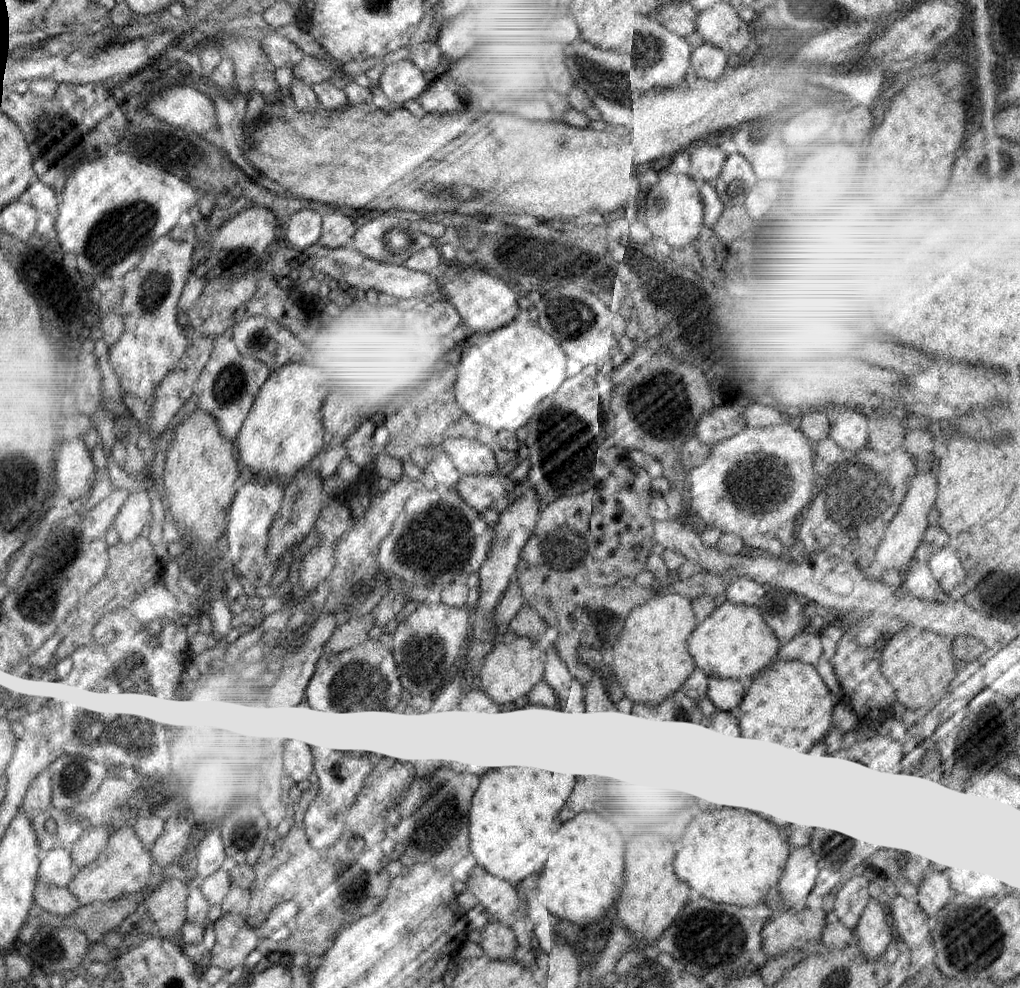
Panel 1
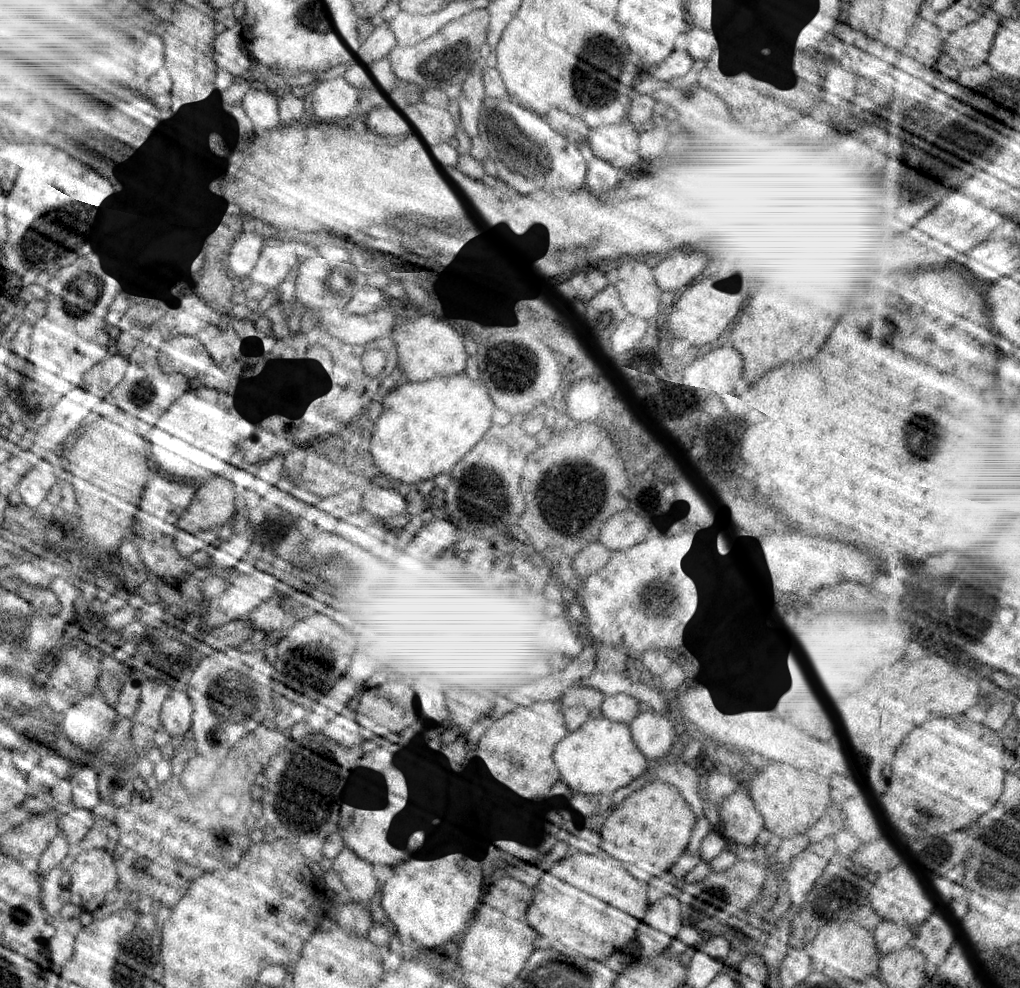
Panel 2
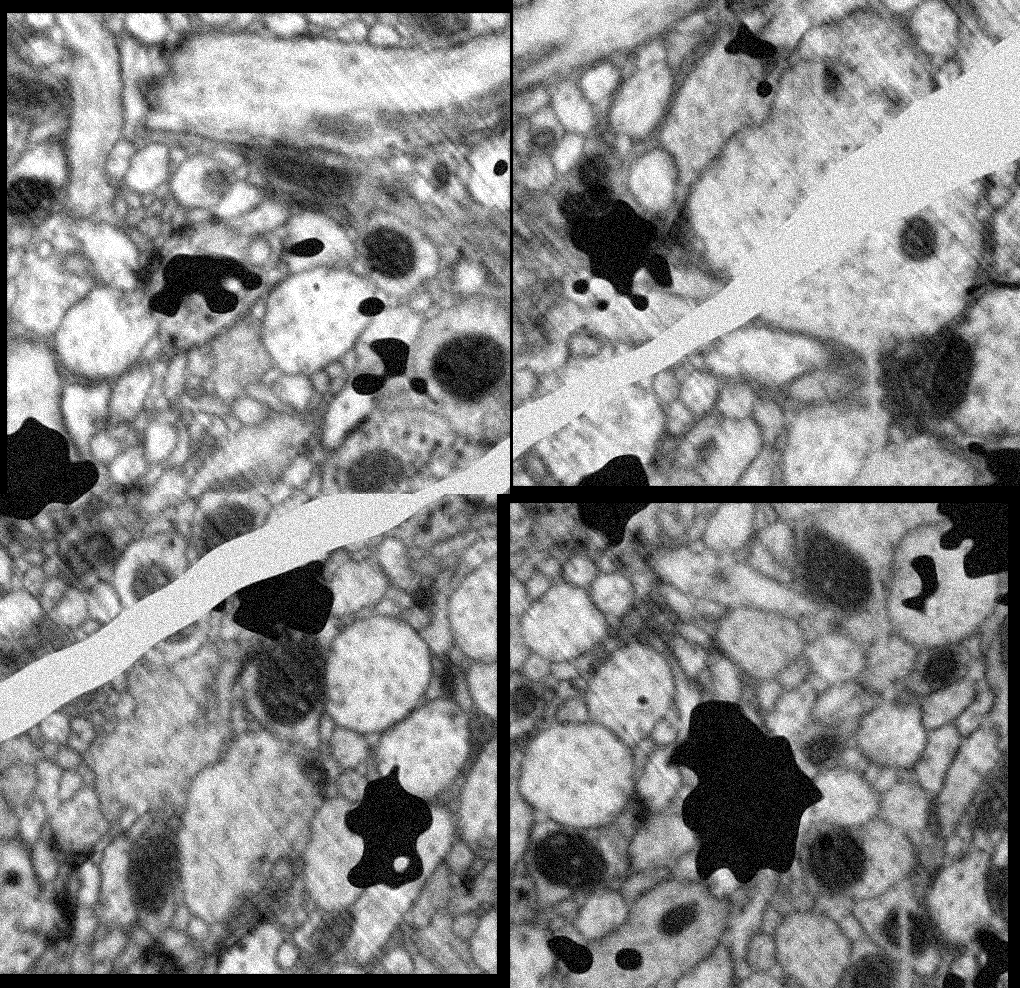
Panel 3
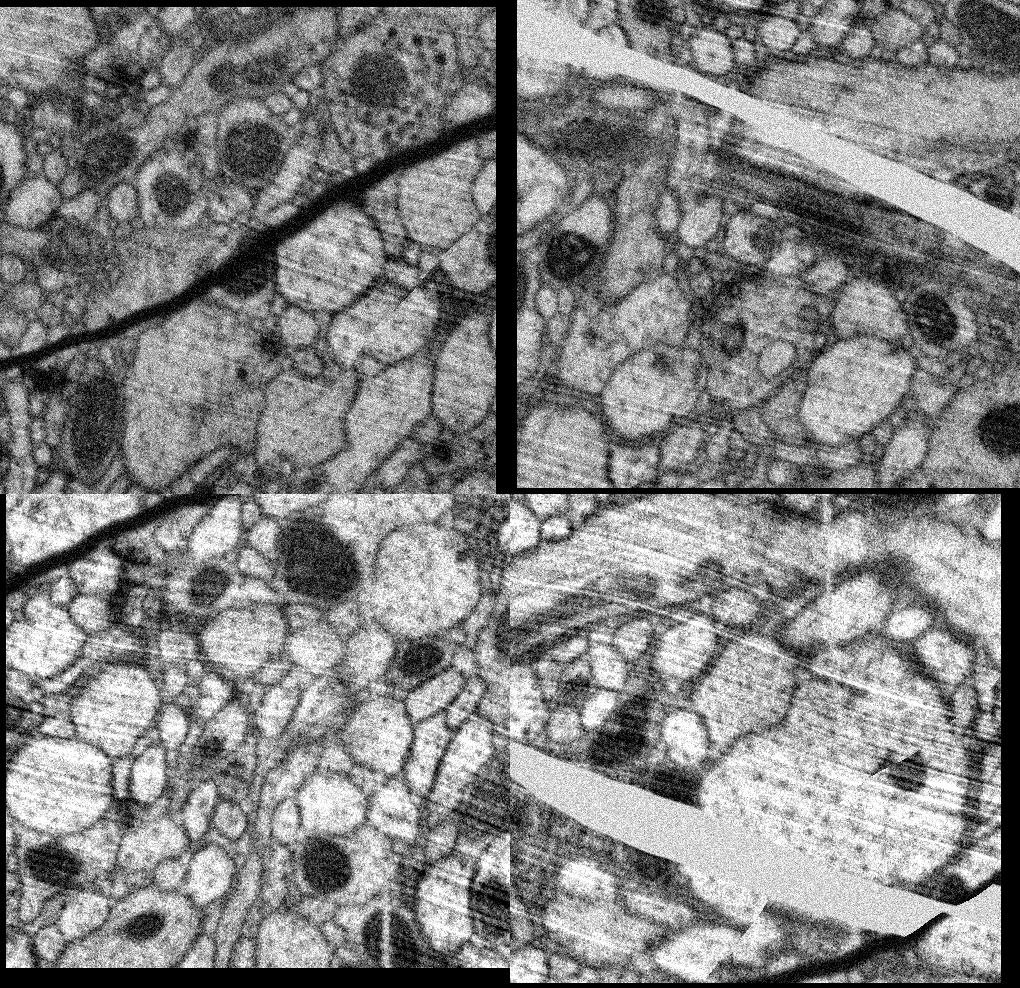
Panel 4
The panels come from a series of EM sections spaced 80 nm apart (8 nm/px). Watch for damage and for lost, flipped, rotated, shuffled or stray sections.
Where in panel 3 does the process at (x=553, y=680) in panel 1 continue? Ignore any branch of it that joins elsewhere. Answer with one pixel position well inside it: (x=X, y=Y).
(x=392, y=556)

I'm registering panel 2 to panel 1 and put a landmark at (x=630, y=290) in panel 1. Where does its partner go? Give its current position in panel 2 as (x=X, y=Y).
(x=567, y=379)

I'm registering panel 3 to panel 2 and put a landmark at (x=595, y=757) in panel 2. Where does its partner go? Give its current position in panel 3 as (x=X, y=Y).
(x=564, y=624)

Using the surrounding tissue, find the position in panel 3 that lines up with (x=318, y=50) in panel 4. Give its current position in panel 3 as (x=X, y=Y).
(x=312, y=444)

